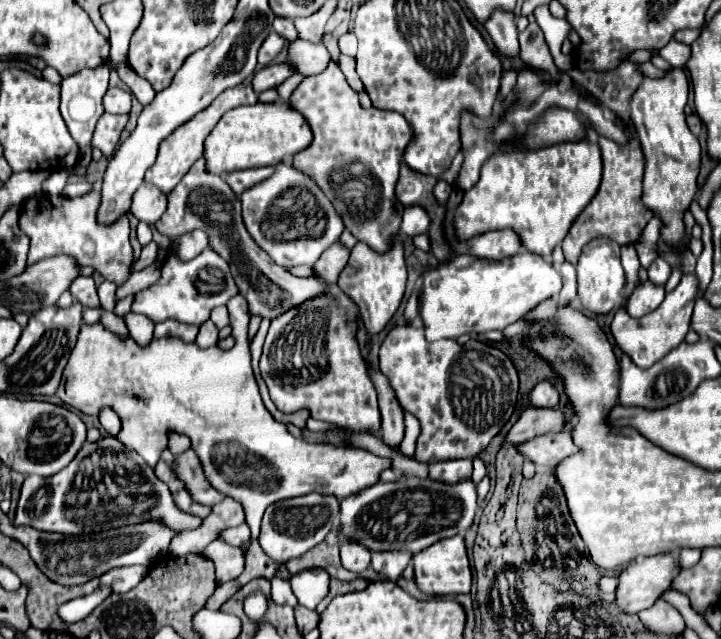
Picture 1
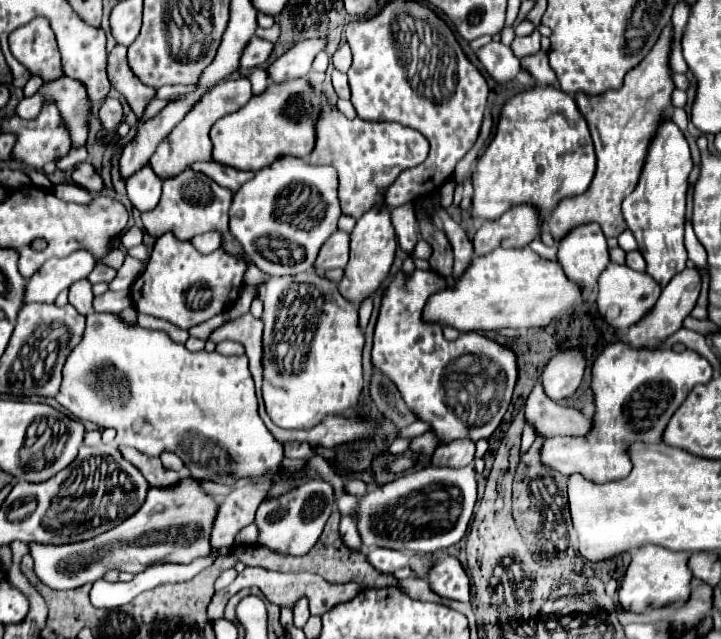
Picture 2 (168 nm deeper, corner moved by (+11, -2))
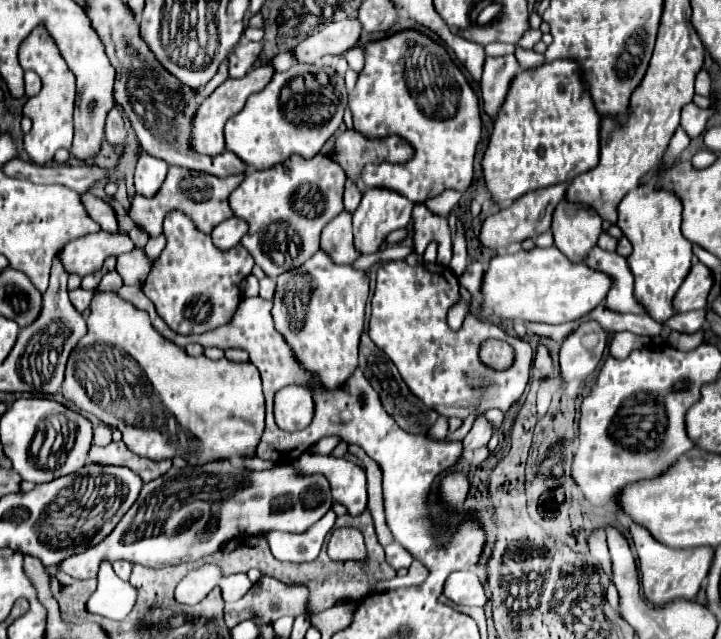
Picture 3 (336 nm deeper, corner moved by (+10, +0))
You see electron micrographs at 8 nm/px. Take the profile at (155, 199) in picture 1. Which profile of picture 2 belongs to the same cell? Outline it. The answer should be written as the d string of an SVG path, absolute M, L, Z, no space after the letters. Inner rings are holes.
M143 167L141 171L137 171L127 179L127 197L131 205L141 213L151 211L159 203L161 181L149 167Z

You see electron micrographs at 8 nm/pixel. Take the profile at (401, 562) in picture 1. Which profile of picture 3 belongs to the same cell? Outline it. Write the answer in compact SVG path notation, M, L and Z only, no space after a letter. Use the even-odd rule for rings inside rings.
M392 543L386 547L386 559L396 571L402 567L410 567L412 563L412 555L400 543Z

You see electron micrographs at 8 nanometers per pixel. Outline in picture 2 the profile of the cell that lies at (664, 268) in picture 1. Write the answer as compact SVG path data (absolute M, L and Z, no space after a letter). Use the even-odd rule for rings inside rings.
M631 251L631 253L627 253L627 267L635 269L639 273L645 273L647 263L645 263L645 259L643 259L643 255L639 251Z

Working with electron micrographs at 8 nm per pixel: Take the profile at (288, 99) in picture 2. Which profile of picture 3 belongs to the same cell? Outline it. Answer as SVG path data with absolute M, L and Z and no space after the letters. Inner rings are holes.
M306 63L292 65L284 73L276 73L272 81L266 85L266 89L250 95L244 109L226 123L226 129L224 129L226 149L236 153L250 169L270 169L286 161L294 153L310 159L338 131L338 127L342 125L346 107L348 107L348 91L344 85L344 77L338 75L336 69L316 65L316 63L314 65L306 65Z

